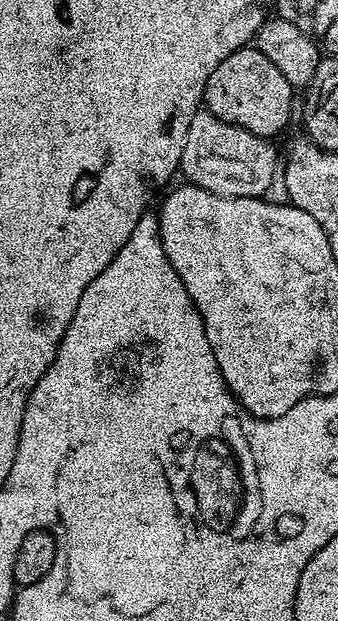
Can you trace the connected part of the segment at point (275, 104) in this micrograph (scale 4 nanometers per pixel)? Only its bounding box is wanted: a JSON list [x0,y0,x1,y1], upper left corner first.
[203,46,294,138]

